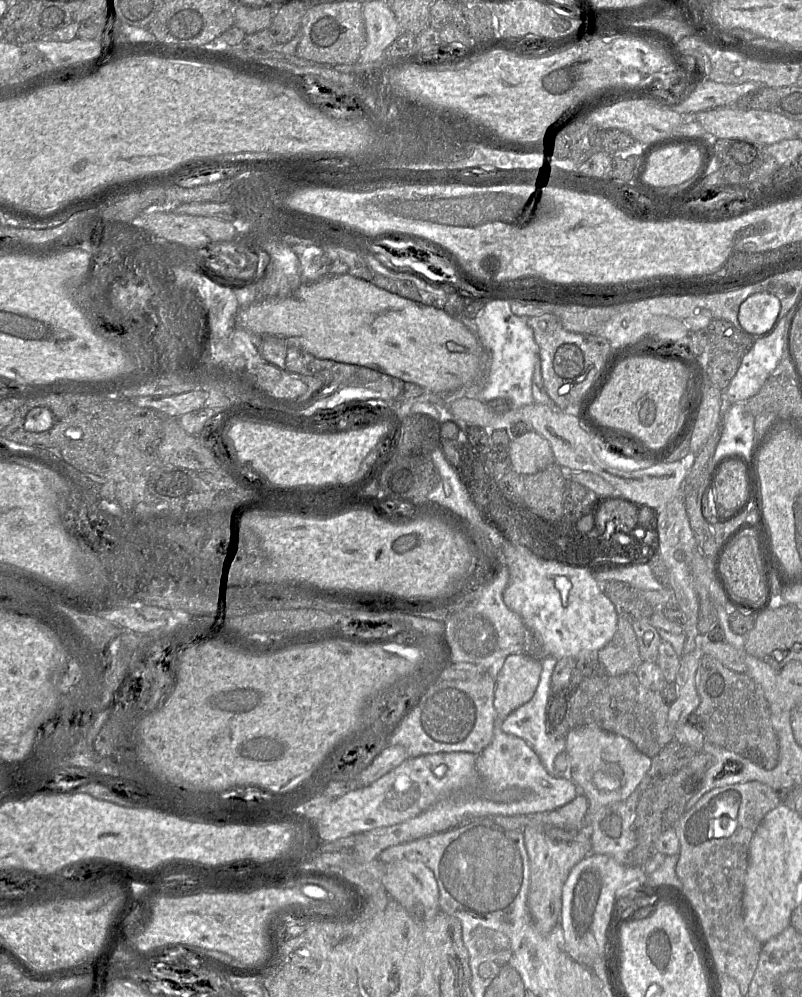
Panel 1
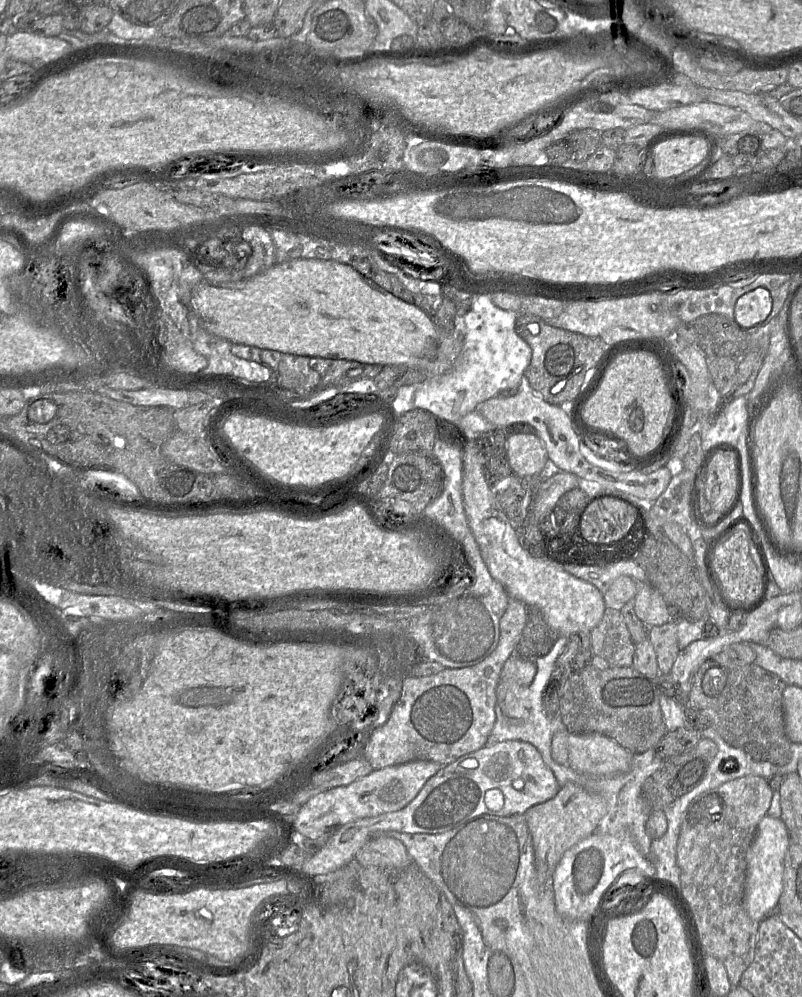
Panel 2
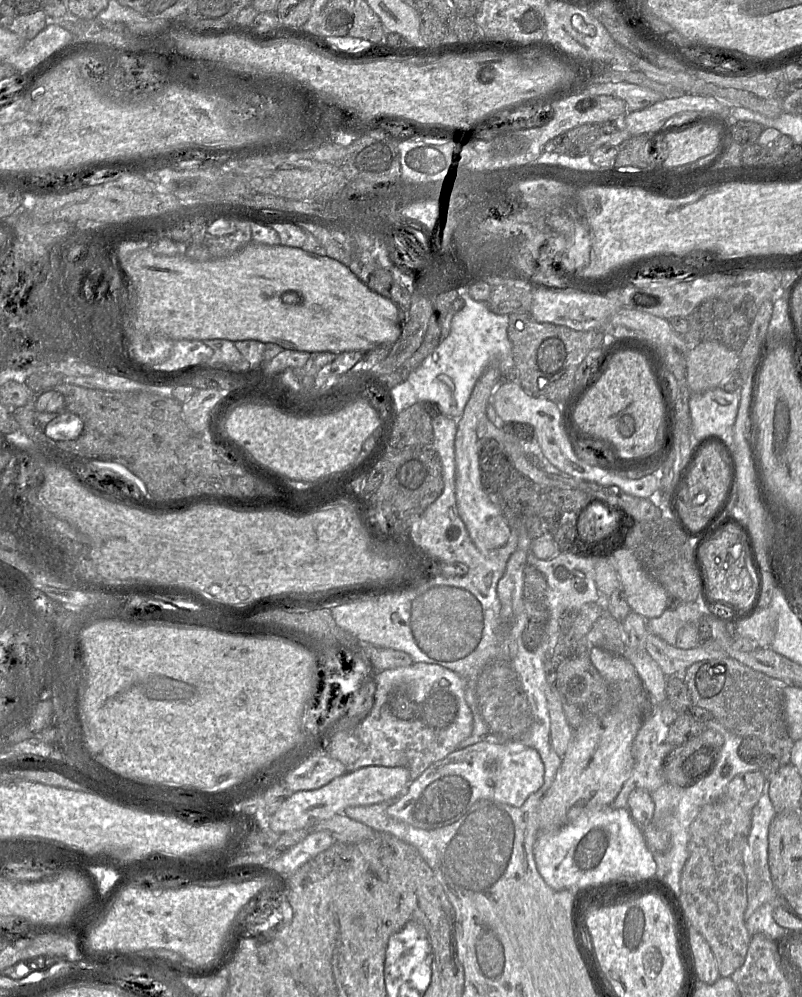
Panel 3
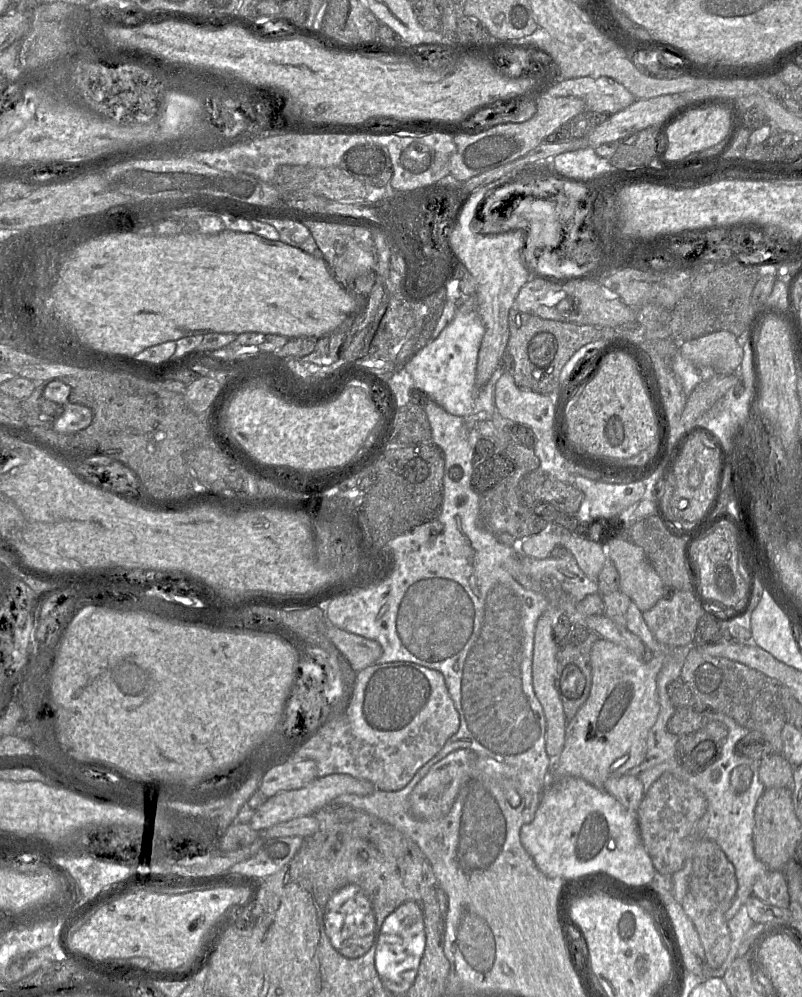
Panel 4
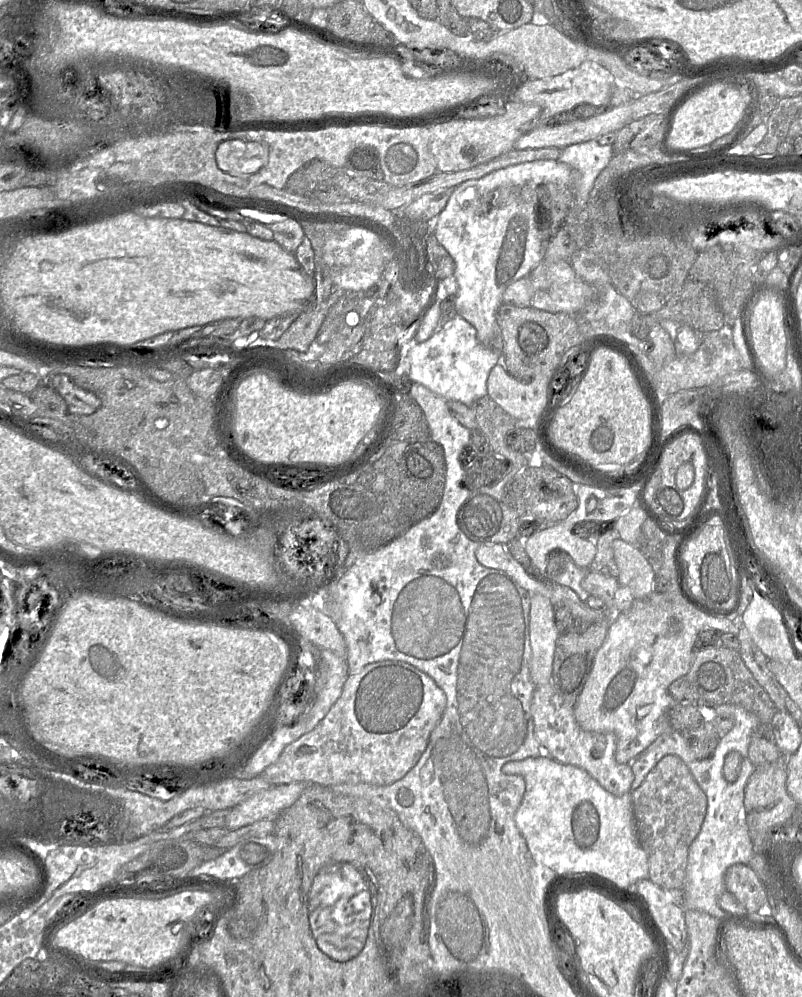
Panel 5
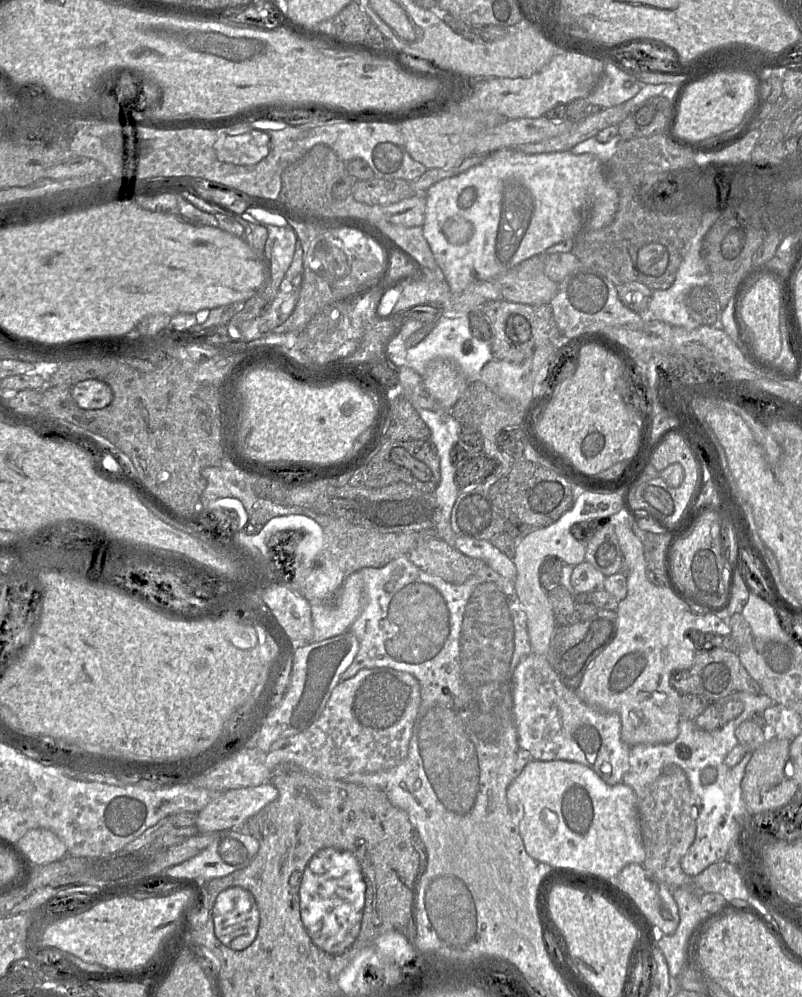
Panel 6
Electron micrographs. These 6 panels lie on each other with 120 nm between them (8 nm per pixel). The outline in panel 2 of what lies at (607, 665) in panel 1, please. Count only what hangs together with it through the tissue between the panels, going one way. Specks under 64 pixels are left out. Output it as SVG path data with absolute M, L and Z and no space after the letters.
M606 608L590 637L593 655L604 658L611 667L632 666L635 644L620 610Z

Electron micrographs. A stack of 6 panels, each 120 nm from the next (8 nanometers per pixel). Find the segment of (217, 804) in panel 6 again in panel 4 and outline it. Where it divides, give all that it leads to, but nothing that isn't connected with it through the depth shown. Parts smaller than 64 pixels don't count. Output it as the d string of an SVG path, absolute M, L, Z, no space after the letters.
M332 774L321 776L302 788L280 792L269 797L266 802L255 812L249 825L257 832L264 832L268 828L298 817L314 815L320 808L332 803L342 794L368 795L376 787L367 780L355 778L347 774Z

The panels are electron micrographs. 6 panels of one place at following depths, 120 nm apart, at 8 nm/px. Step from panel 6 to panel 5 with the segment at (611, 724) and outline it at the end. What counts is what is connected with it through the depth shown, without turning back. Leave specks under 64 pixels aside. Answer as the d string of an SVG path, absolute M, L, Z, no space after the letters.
M536 686L531 702L531 713L534 723L534 734L540 747L552 759L571 764L585 770L590 774L605 790L615 796L631 794L633 771L629 764L618 763L615 759L616 736L612 733L597 733L583 730L577 723L574 715L574 705L569 704L552 686Z

